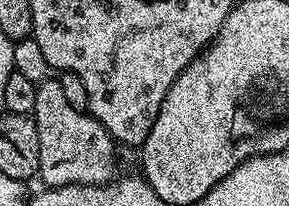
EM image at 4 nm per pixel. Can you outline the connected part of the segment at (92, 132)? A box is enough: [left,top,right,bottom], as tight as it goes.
[32,80,115,187]

